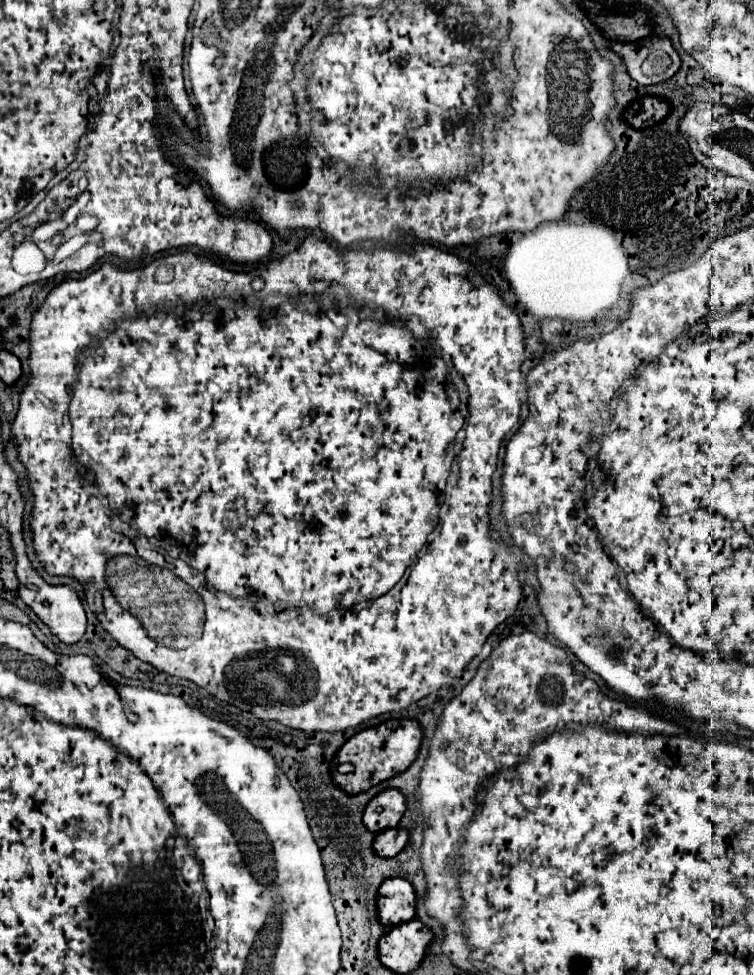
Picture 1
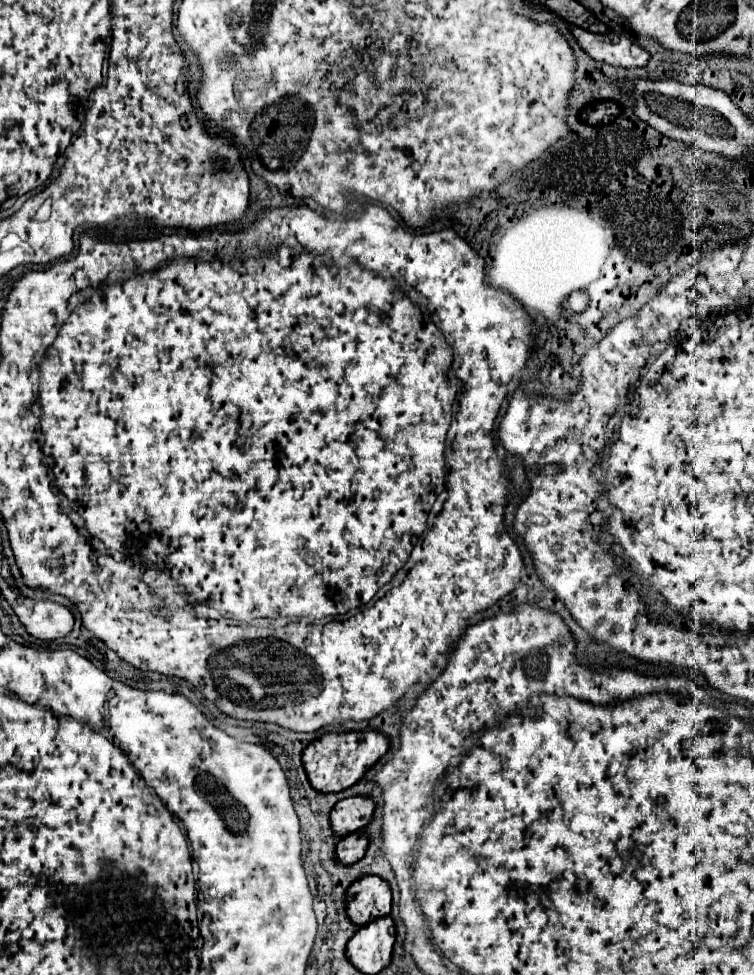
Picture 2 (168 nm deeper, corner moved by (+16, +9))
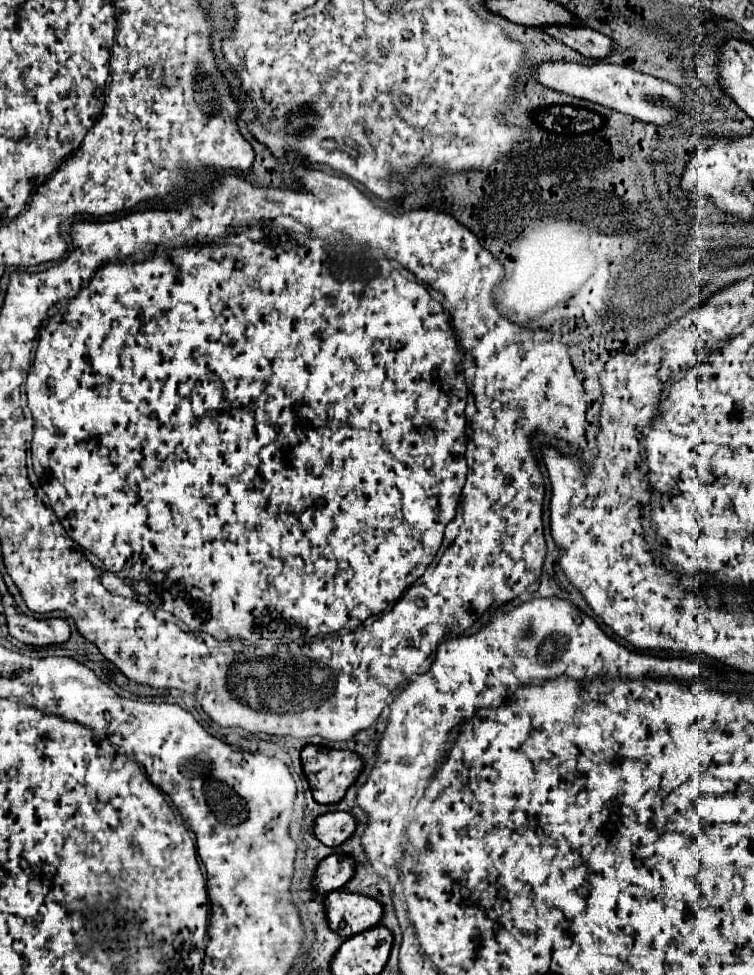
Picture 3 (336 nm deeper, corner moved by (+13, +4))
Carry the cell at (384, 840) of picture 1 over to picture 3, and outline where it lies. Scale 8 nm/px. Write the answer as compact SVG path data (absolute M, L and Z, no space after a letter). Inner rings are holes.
M333 853L317 865L311 885L315 885L315 891L319 895L325 895L341 889L353 877L353 873L355 871L351 857L339 857L339 853Z

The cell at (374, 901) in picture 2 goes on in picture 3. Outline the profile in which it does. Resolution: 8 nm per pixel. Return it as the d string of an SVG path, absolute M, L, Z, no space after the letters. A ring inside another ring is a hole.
M347 891L329 893L323 905L327 909L325 917L331 931L343 939L375 927L383 915L383 907L377 901Z

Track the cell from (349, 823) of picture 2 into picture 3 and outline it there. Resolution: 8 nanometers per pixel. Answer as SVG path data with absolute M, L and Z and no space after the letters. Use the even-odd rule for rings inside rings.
M325 813L313 823L313 833L327 847L339 847L355 831L355 819L351 813Z

